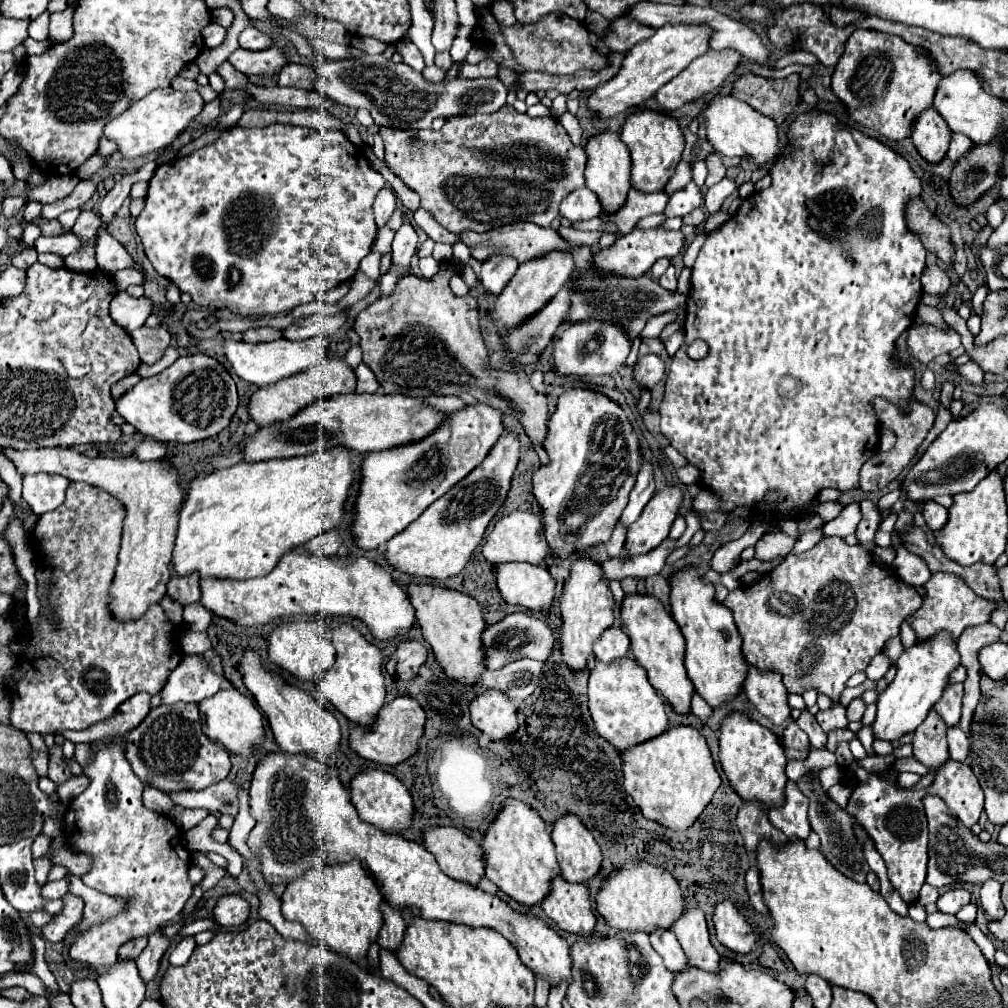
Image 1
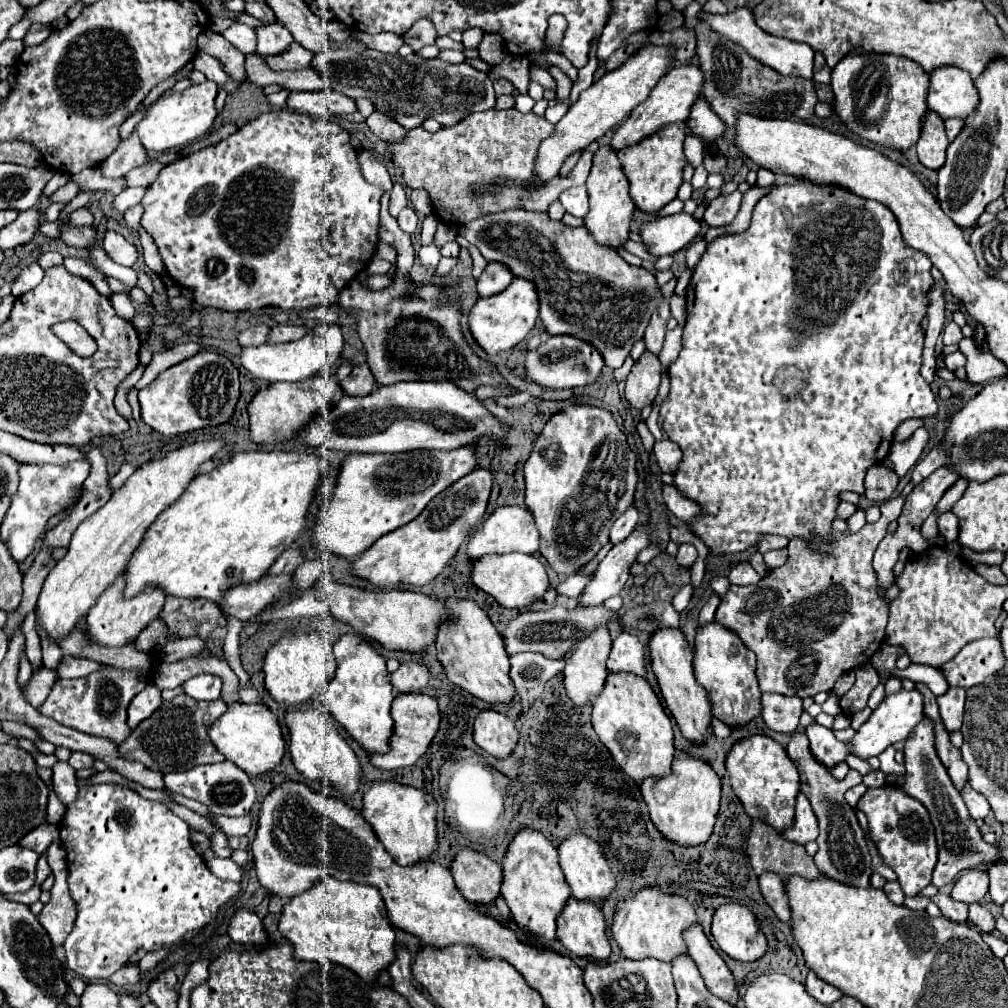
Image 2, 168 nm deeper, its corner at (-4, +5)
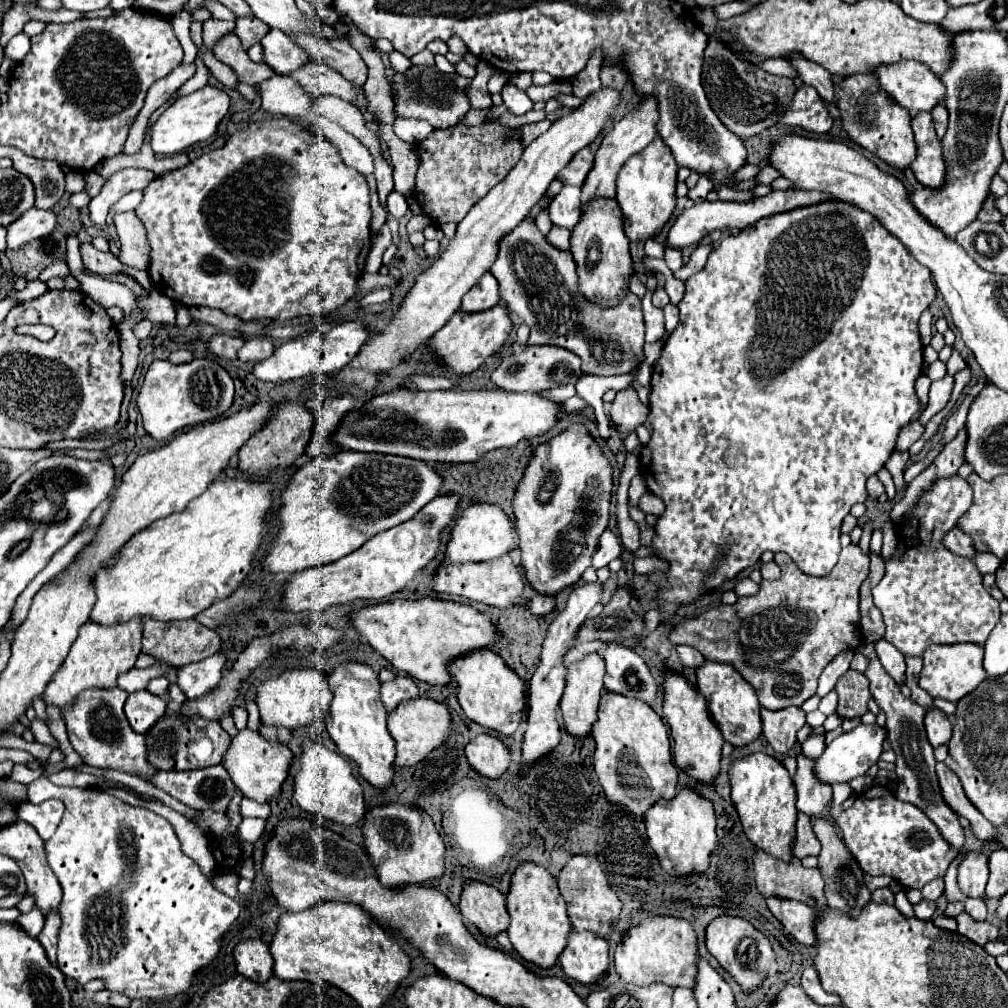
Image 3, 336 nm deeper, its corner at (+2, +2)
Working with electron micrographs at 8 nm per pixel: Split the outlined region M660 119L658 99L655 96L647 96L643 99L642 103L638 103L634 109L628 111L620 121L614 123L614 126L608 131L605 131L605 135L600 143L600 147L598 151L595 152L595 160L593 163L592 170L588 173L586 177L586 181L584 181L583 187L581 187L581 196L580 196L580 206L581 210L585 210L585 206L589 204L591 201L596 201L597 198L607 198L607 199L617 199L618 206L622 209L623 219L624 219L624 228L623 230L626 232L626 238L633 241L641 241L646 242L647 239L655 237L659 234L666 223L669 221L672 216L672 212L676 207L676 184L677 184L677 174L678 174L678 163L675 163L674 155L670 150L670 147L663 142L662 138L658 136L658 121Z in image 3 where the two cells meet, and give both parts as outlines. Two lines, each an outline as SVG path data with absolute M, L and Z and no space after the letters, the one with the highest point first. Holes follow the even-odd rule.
M647 96L642 103L638 103L634 109L628 111L620 121L608 131L600 143L598 151L595 152L595 160L592 170L588 173L583 187L581 187L580 206L585 210L585 206L597 198L616 198L616 180L618 172L632 155L644 150L652 140L658 136L658 121L660 119L658 99L655 96Z
M656 136L654 140L640 151L632 155L618 172L616 180L616 198L622 209L626 238L633 241L646 242L659 234L672 216L676 207L676 184L678 163L670 147Z

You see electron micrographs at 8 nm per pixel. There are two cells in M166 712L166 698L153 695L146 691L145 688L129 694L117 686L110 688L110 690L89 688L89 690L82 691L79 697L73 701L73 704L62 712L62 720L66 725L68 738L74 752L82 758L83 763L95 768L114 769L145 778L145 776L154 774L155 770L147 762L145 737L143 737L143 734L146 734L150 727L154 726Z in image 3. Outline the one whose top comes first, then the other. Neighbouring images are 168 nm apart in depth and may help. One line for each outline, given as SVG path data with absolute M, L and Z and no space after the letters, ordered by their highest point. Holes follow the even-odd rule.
M89 688L82 691L68 709L62 712L69 741L82 762L91 767L123 771L141 778L155 773L147 762L145 737L132 730L124 711L127 691L114 688Z
M144 688L128 694L124 711L132 730L146 734L167 712L166 698L153 695Z

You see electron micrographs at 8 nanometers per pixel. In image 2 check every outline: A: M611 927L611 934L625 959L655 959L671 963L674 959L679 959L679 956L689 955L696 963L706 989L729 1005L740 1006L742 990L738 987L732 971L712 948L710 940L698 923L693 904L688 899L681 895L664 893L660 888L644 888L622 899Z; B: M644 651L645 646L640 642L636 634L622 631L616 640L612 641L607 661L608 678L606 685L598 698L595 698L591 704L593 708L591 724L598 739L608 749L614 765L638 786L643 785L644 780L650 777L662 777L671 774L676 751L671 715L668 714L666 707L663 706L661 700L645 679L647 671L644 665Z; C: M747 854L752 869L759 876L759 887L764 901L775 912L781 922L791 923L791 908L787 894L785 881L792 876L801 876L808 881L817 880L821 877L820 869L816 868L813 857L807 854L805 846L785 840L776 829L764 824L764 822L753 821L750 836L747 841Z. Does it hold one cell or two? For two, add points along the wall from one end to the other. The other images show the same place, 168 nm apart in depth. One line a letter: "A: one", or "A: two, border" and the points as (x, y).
A: two, border (697, 923), (694, 923), (682, 933), (688, 954)
B: two, border (608, 673), (623, 671), (644, 678)
C: two, border (759, 876), (765, 871), (771, 871), (784, 881)

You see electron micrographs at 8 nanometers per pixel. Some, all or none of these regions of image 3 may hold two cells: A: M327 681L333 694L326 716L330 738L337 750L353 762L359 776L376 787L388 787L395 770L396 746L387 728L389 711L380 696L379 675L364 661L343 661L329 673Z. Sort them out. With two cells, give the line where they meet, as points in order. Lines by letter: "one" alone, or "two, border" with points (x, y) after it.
A: one

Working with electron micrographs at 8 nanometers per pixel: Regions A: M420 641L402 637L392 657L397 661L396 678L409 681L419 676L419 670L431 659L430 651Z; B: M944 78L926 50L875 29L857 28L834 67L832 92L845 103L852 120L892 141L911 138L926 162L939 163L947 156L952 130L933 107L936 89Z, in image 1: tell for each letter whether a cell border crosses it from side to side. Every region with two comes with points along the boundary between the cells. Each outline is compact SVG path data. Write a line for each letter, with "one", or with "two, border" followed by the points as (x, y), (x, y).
A: one
B: two, border (932, 107), (926, 108), (914, 120), (909, 137)

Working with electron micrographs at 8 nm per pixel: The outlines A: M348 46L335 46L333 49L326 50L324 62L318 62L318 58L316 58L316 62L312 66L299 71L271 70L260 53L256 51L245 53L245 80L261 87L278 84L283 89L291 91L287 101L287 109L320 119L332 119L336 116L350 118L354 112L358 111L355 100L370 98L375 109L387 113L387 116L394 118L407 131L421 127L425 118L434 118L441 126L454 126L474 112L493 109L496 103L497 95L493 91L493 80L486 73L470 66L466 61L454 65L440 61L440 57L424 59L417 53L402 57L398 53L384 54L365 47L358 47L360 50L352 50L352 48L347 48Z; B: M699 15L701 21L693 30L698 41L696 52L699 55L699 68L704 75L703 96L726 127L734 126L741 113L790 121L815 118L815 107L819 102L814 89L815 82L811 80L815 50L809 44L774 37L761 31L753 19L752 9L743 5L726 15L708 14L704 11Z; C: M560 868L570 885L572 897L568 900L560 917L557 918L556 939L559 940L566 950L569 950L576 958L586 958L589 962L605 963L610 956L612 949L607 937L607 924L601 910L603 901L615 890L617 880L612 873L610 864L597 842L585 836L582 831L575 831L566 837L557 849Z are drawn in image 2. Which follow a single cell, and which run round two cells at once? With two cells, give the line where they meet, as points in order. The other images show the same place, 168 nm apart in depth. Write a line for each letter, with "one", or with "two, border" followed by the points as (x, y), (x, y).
A: two, border (291, 91), (312, 91), (330, 88), (341, 91), (354, 100)
B: two, border (700, 21), (705, 21), (714, 30), (739, 44), (753, 57), (775, 71), (810, 79)
C: two, border (572, 898), (590, 901), (600, 906)

